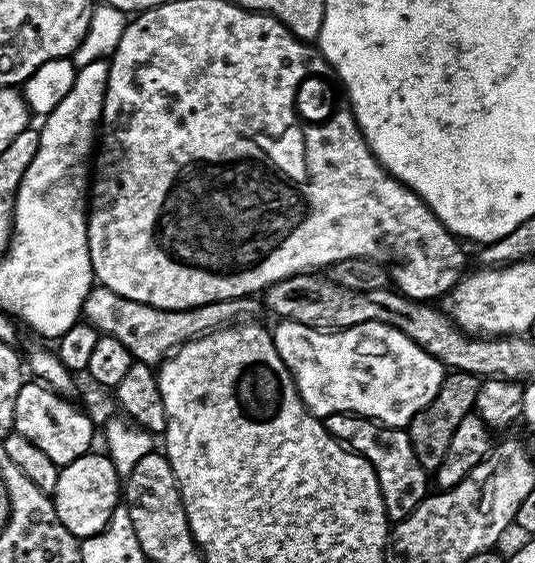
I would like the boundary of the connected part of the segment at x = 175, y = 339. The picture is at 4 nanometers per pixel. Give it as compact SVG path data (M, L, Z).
M95 284L92 285L83 305L82 317L95 327L100 335L121 340L121 344L129 348L134 361L159 364L191 339L220 330L222 326L254 319L258 310L261 310L261 302L255 296L217 300L213 304L201 304L197 308L184 310L162 310L149 304L141 304L137 300L125 300L125 296L117 296L117 292Z

